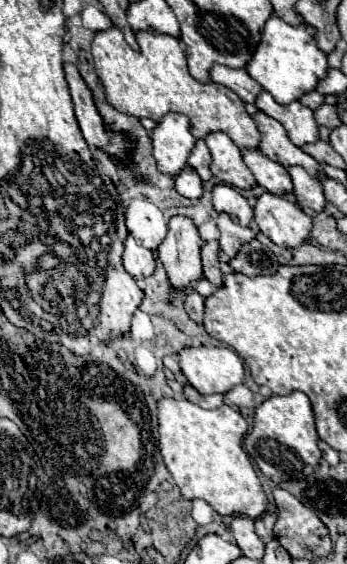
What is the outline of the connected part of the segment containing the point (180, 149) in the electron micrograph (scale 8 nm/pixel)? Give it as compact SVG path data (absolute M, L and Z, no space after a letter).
M165 114L151 134L153 156L161 172L177 176L187 166L187 156L195 146L189 118L183 114Z

